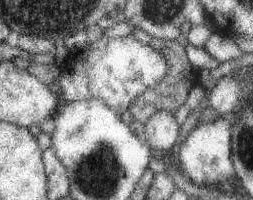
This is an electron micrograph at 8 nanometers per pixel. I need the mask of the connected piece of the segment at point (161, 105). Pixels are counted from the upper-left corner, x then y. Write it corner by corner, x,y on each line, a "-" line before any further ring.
152,38
150,45
165,57
168,69
164,78
160,80
160,83
157,83
154,87
145,89
129,105
129,114
133,116
135,121
141,122
141,124
144,124
157,111
169,111
173,113
184,103
187,96
187,85
190,85
190,70
192,69
188,63
185,48
178,41
164,41
160,38

